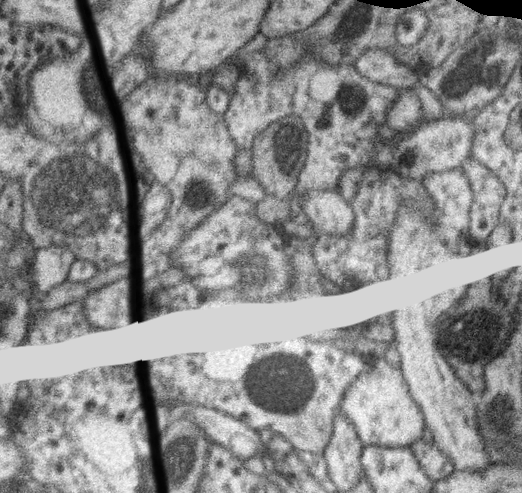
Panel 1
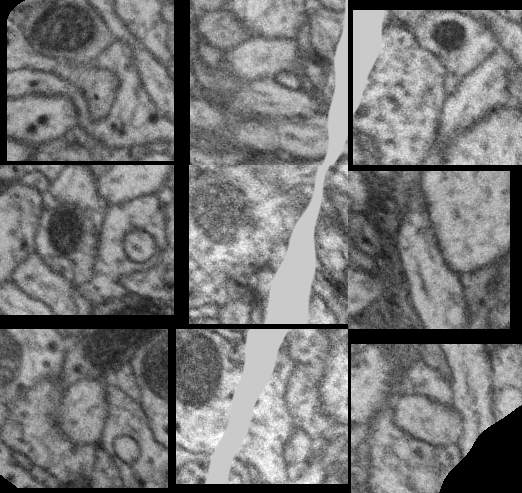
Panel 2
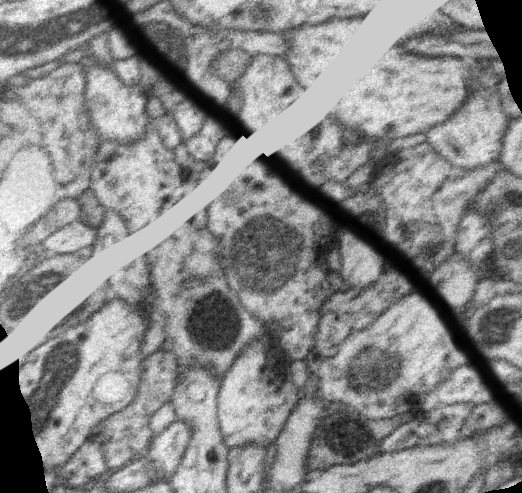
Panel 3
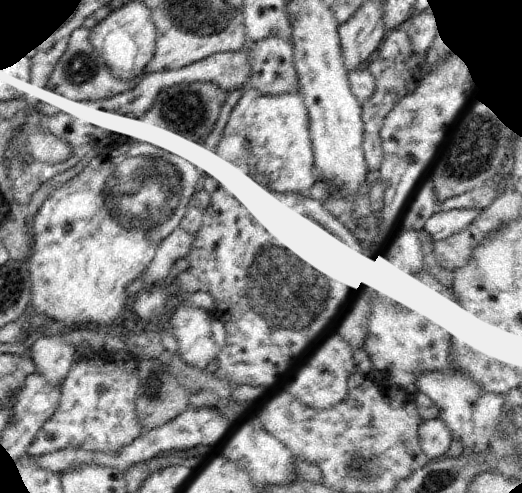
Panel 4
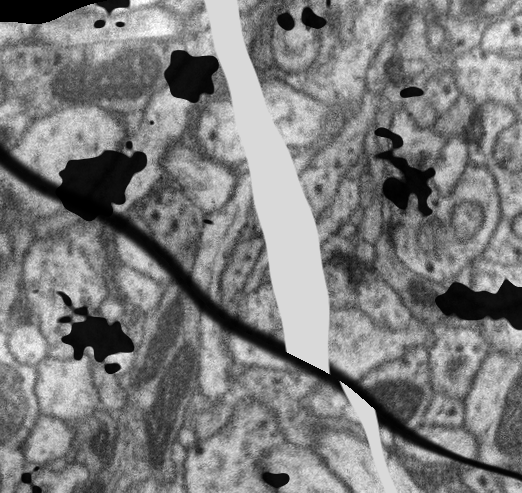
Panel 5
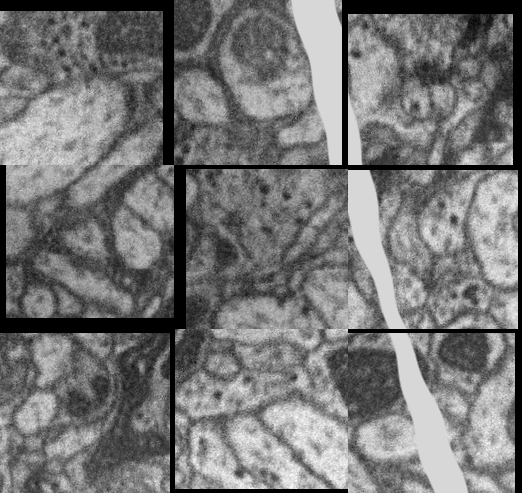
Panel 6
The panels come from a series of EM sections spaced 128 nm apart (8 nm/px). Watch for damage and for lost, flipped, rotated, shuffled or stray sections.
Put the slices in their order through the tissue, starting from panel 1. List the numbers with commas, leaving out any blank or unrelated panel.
1, 3, 4, 2, 5, 6

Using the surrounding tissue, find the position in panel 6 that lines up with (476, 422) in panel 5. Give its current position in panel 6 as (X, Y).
(490, 401)

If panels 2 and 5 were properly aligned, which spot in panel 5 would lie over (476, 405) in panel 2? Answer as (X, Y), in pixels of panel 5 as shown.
(265, 18)

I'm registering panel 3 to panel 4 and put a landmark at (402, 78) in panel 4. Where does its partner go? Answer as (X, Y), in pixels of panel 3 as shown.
(118, 422)

